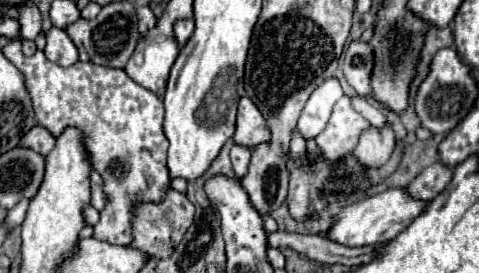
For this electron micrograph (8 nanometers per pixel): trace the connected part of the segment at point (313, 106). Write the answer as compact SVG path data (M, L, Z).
M336 78L326 80L312 92L298 118L298 132L302 134L304 140L316 138L326 128L332 106L338 98L342 98L342 88Z

